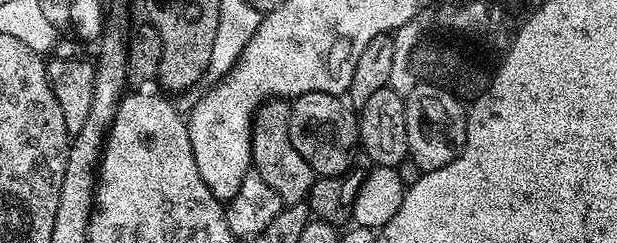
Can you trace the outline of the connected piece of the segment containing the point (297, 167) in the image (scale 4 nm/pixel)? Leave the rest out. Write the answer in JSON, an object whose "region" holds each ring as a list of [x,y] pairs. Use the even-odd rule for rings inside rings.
{"region":[[[272,99],[259,106],[259,110],[255,113],[255,120],[251,122],[251,163],[254,172],[259,173],[261,179],[265,179],[265,183],[269,183],[269,187],[273,187],[273,191],[277,191],[284,206],[306,202],[311,192],[311,185],[317,180],[317,175],[309,167],[309,163],[305,163],[305,159],[301,159],[301,155],[297,152],[297,147],[293,147],[293,139],[289,139],[290,114],[290,100]]]}

